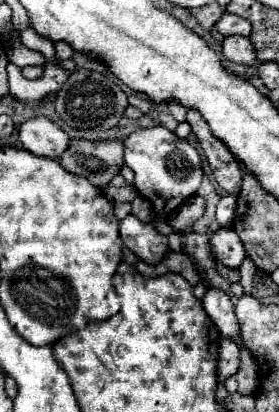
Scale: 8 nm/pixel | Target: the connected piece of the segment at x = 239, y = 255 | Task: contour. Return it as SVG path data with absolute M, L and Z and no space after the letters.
M225 225L215 235L211 235L209 237L209 247L211 247L213 259L221 261L227 267L237 269L243 263L245 249L243 249L243 243L241 243L239 235L233 231L231 225Z

